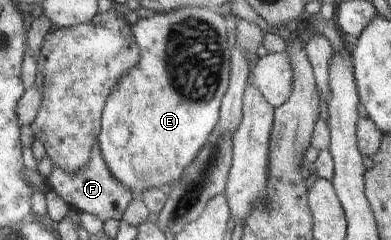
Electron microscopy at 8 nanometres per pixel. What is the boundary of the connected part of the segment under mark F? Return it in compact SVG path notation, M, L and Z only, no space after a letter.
M98 140L93 143L89 162L83 169L69 175L64 170L53 166L52 173L45 178L45 181L71 208L92 214L103 224L110 218L121 221L127 206L136 197L125 185L117 182L117 179L109 172Z

